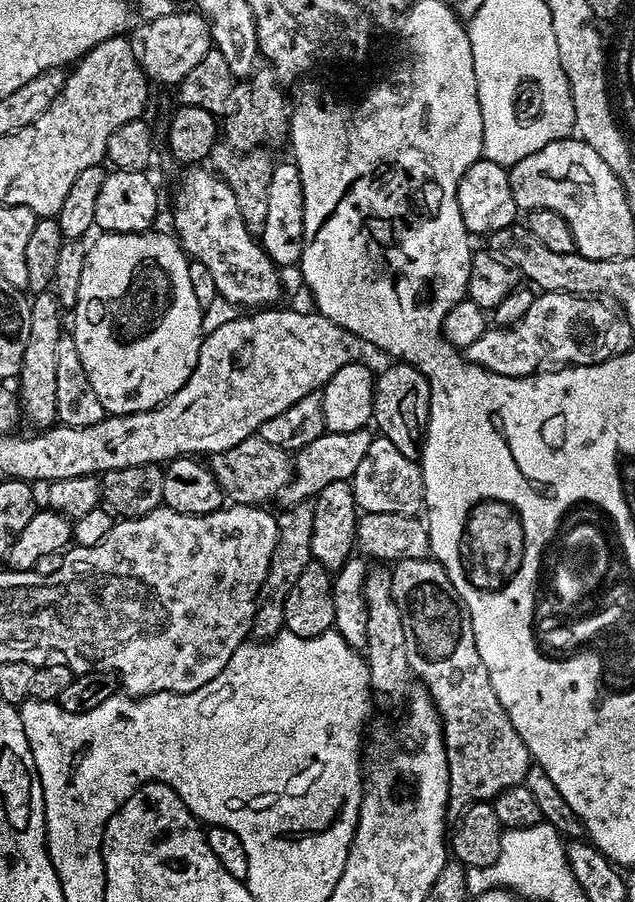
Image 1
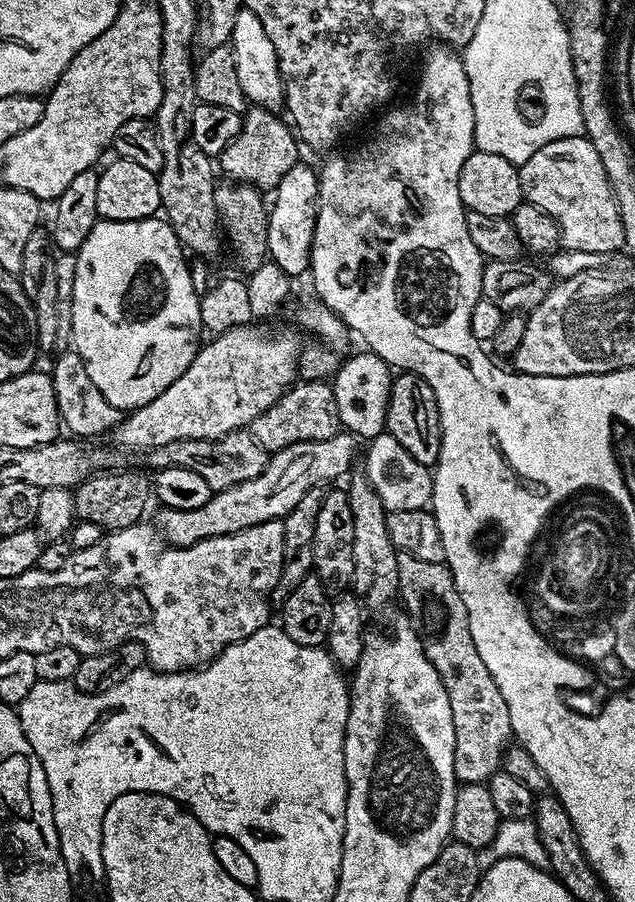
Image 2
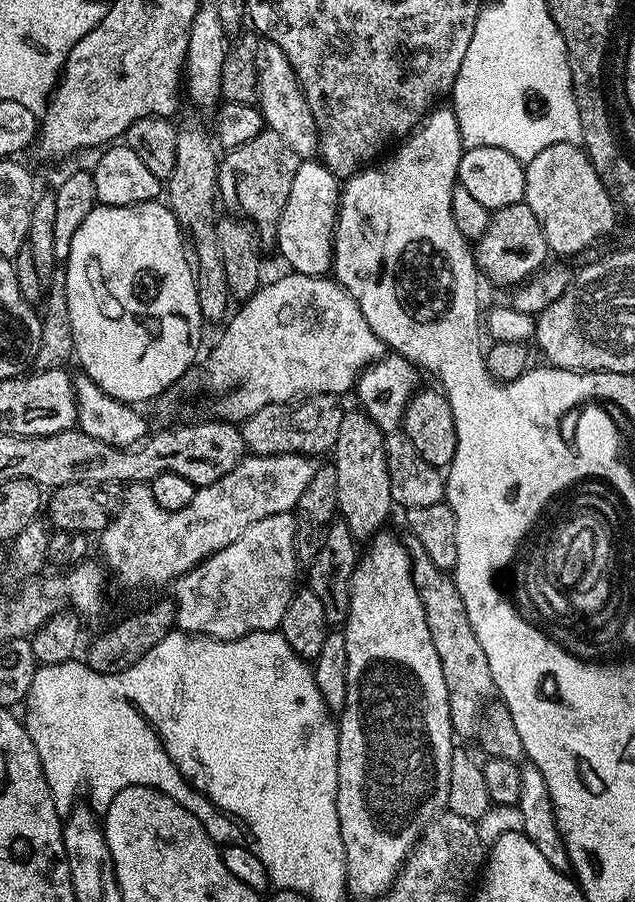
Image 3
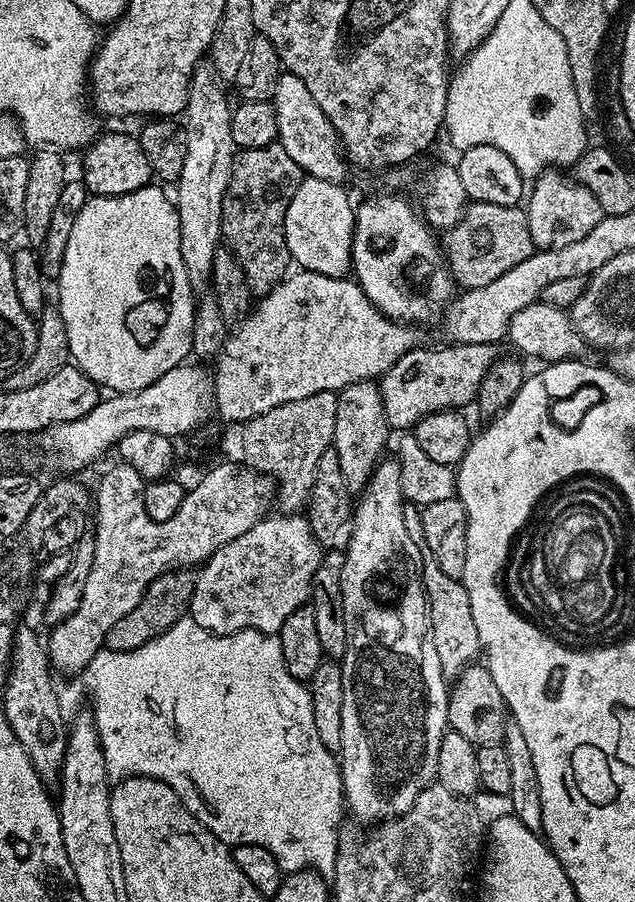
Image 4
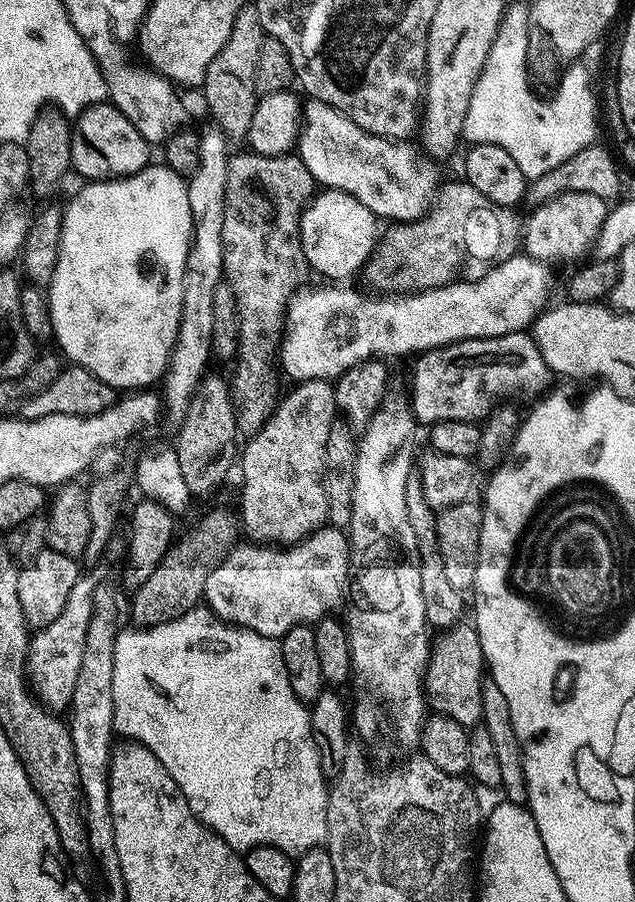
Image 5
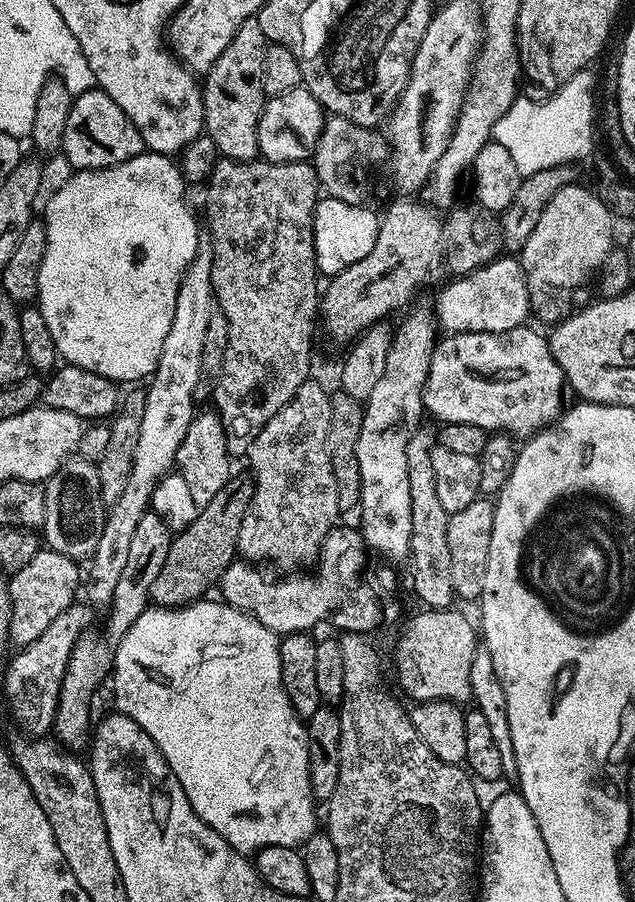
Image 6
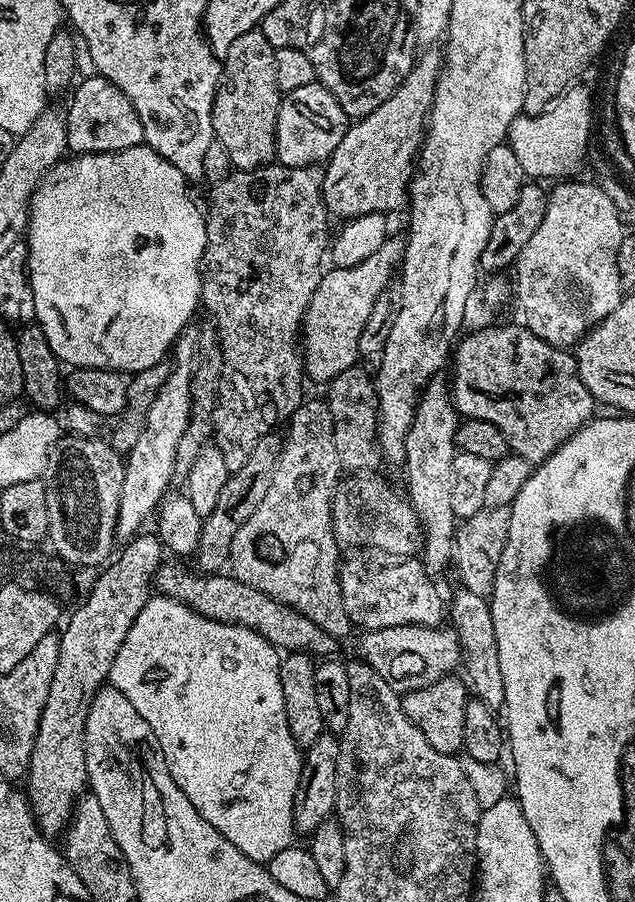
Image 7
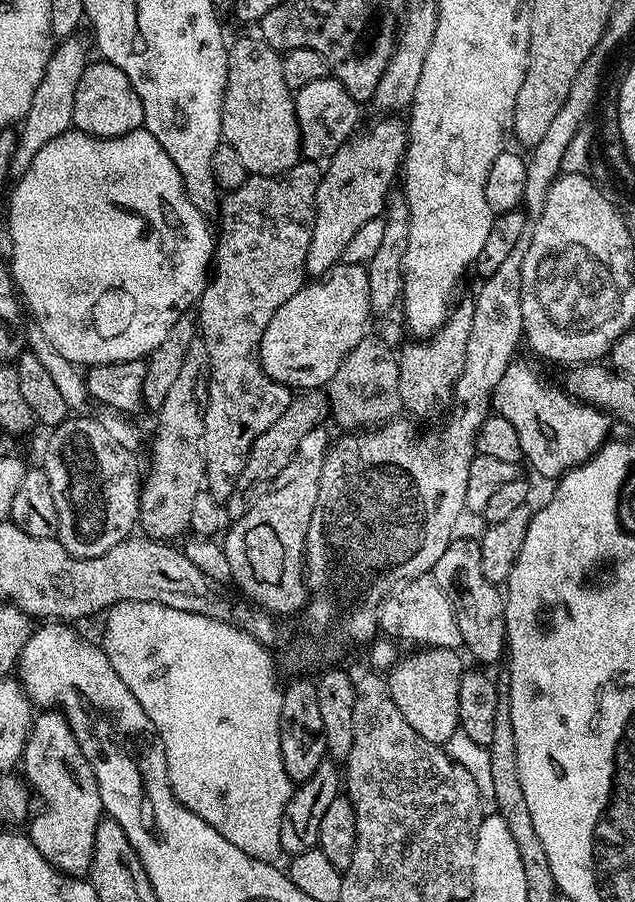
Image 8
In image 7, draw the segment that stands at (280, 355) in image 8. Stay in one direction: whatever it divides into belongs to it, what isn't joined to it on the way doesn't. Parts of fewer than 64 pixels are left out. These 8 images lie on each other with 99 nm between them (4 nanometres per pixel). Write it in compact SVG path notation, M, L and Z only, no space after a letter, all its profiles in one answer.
M392 234L378 246L378 250L374 250L374 254L370 254L370 258L366 258L366 262L358 262L358 266L349 268L329 267L321 275L302 325L302 359L309 381L331 382L338 374L357 367L361 359L358 321L369 318L378 296L393 283L394 273L401 267L404 249L405 241Z

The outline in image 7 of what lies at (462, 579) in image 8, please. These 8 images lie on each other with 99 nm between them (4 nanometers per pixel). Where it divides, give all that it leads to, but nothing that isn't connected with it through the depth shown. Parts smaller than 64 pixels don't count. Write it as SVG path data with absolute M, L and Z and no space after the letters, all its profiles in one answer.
M461 586L456 590L452 600L450 596L450 626L460 639L463 675L475 699L486 702L486 706L493 710L503 709L506 686L502 678L502 665L498 662L498 638L494 634L491 603L485 597L472 594L470 590Z

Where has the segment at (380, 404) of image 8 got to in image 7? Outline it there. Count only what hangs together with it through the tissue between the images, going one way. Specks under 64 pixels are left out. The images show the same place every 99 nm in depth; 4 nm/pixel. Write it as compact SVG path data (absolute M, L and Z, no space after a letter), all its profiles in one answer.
M357 366L335 376L327 385L326 403L330 418L334 418L334 446L345 469L353 468L356 474L372 470L378 461L376 441L377 402L376 386L371 375Z

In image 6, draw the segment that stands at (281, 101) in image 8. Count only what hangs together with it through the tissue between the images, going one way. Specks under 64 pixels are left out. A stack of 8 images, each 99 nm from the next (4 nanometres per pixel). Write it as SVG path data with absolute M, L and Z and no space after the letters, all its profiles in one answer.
M255 18L242 22L238 34L230 38L230 46L222 50L218 62L202 80L204 98L204 132L216 143L219 155L229 160L254 160L260 156L258 146L258 122L264 109L264 71L266 70L266 50L270 41L262 34L262 26Z

